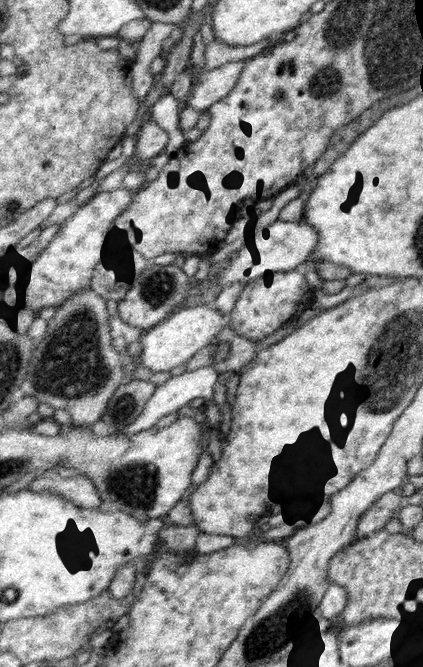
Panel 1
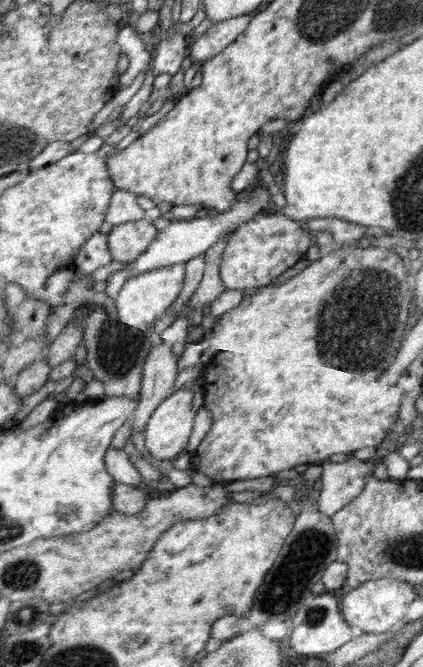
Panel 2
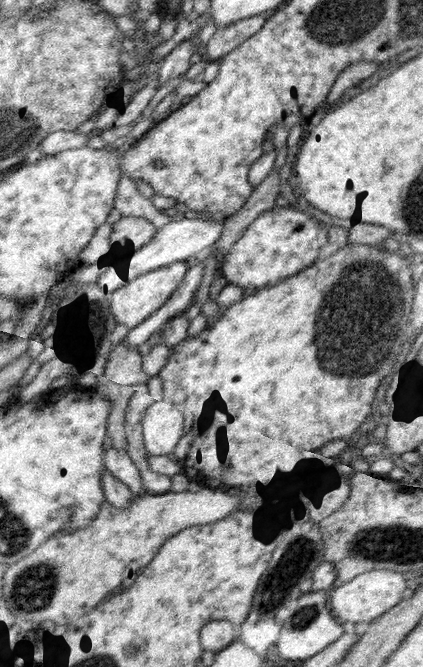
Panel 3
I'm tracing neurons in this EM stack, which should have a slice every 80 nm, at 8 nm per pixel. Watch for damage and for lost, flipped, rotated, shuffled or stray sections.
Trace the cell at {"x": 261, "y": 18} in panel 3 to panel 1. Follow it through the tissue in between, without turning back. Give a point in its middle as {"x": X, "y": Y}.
{"x": 211, "y": 87}

